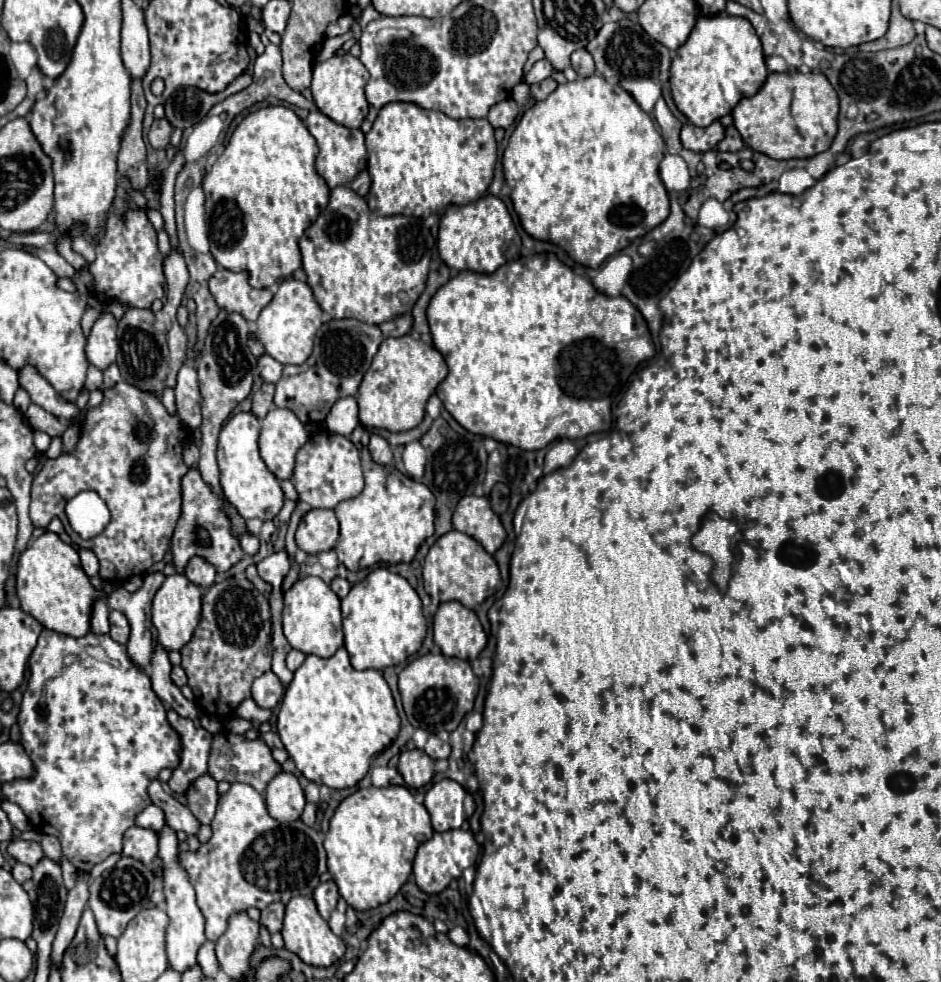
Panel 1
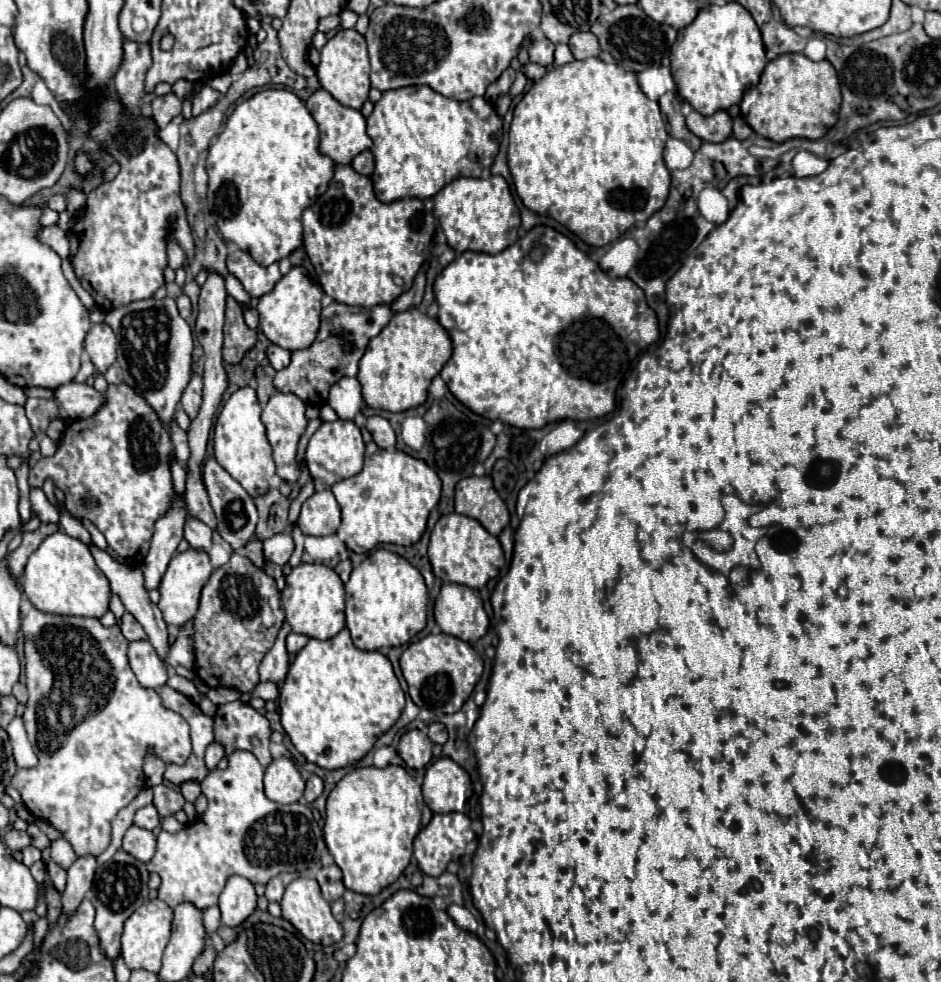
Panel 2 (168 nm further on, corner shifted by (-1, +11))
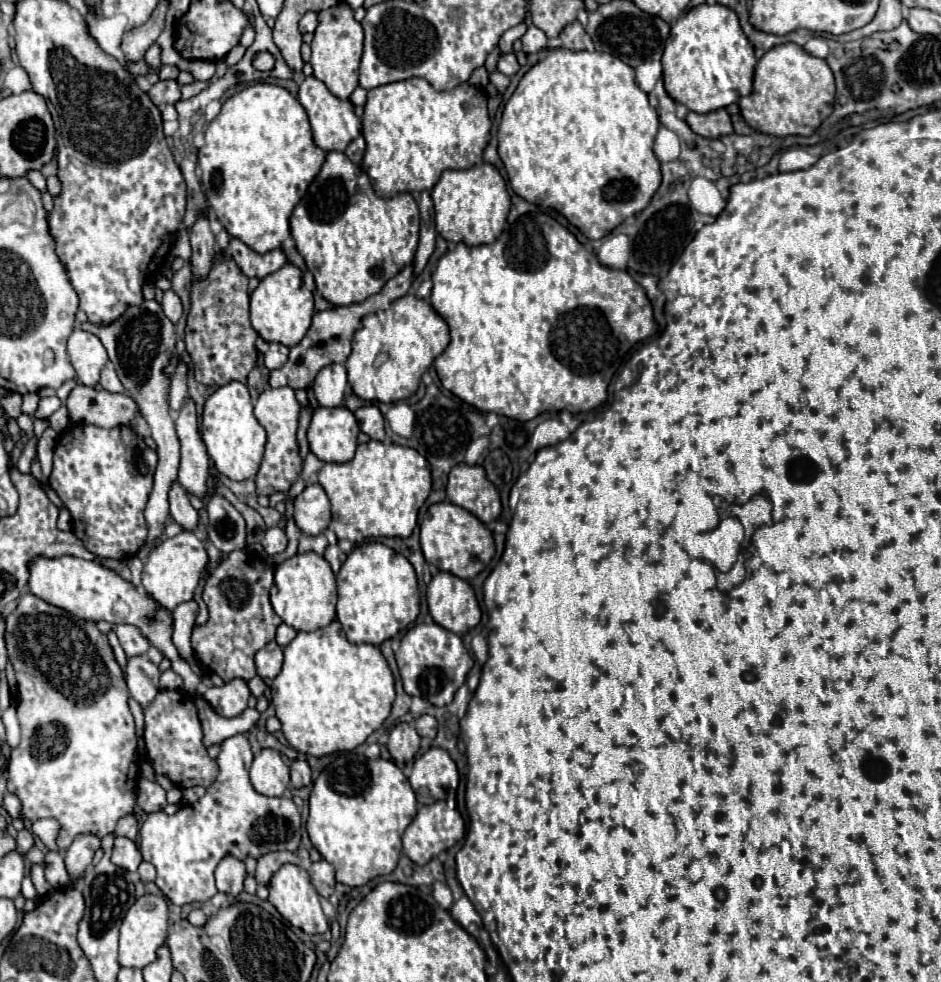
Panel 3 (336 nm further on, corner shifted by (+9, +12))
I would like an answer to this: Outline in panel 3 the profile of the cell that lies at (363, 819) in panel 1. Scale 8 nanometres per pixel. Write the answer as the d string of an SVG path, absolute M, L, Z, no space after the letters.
M347 752L347 754L339 754L337 760L331 762L313 782L313 790L309 798L307 832L313 846L323 856L323 860L333 864L335 880L345 886L359 888L365 886L369 880L391 874L395 870L397 860L401 856L401 836L415 818L415 814L417 814L415 794L409 786L409 780L395 766L393 760L383 760L383 758L367 760L363 754Z

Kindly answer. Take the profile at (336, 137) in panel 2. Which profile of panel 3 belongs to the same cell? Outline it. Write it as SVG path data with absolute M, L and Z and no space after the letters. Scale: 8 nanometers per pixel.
M307 76L305 82L299 86L299 96L297 100L305 108L311 130L313 130L313 142L325 150L325 152L343 152L357 136L361 136L361 120L353 112L353 104L349 100L339 100L333 96L327 86L317 80L315 76Z

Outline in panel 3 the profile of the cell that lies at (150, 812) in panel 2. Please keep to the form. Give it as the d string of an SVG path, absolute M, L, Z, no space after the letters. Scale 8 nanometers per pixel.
M127 814L127 816L123 816L123 818L117 822L115 836L127 836L127 838L135 840L137 834L139 834L139 822L137 822L135 814Z

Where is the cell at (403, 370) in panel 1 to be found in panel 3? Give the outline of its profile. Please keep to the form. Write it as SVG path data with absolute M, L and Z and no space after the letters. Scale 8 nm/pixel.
M411 294L395 300L387 310L365 316L361 328L353 336L353 350L345 364L353 394L365 402L385 404L413 396L423 372L447 344L449 328L427 300L419 300Z

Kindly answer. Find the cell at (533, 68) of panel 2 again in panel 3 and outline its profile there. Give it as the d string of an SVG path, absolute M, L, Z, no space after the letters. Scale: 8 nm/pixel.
M509 52L509 54L501 54L501 56L499 56L497 70L499 70L501 74L505 74L505 76L513 76L513 74L517 74L519 68L521 68L521 66L519 66L519 62L517 62L517 58L515 58L513 52Z

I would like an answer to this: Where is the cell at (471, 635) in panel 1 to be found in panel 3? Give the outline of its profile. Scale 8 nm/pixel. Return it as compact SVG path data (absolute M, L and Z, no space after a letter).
M439 572L427 586L429 614L435 624L453 634L467 634L481 620L481 610L467 580Z

